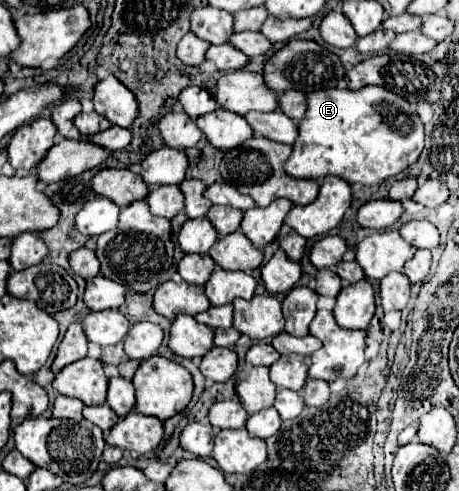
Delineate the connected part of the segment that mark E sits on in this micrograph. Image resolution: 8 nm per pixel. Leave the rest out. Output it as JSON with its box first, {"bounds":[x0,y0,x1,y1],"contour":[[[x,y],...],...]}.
{"bounds":[285,85,423,185],"contour":[[[365,85],[365,87],[357,89],[357,91],[353,91],[353,89],[317,89],[317,91],[307,93],[307,111],[305,111],[303,119],[297,123],[297,129],[299,129],[299,135],[297,135],[297,139],[295,139],[295,143],[293,143],[293,153],[289,155],[289,159],[287,159],[287,163],[285,163],[287,175],[297,177],[297,179],[323,179],[323,177],[327,177],[327,175],[337,175],[337,177],[341,177],[343,181],[351,183],[351,185],[353,185],[353,183],[379,185],[379,183],[383,183],[385,179],[389,179],[389,177],[393,177],[393,175],[405,171],[409,165],[413,165],[413,163],[419,159],[421,151],[423,151],[423,125],[421,125],[417,113],[413,111],[413,107],[411,107],[403,97],[399,97],[399,95],[395,95],[393,91],[389,91],[389,89],[385,89],[385,87],[379,87],[379,85]]]}

